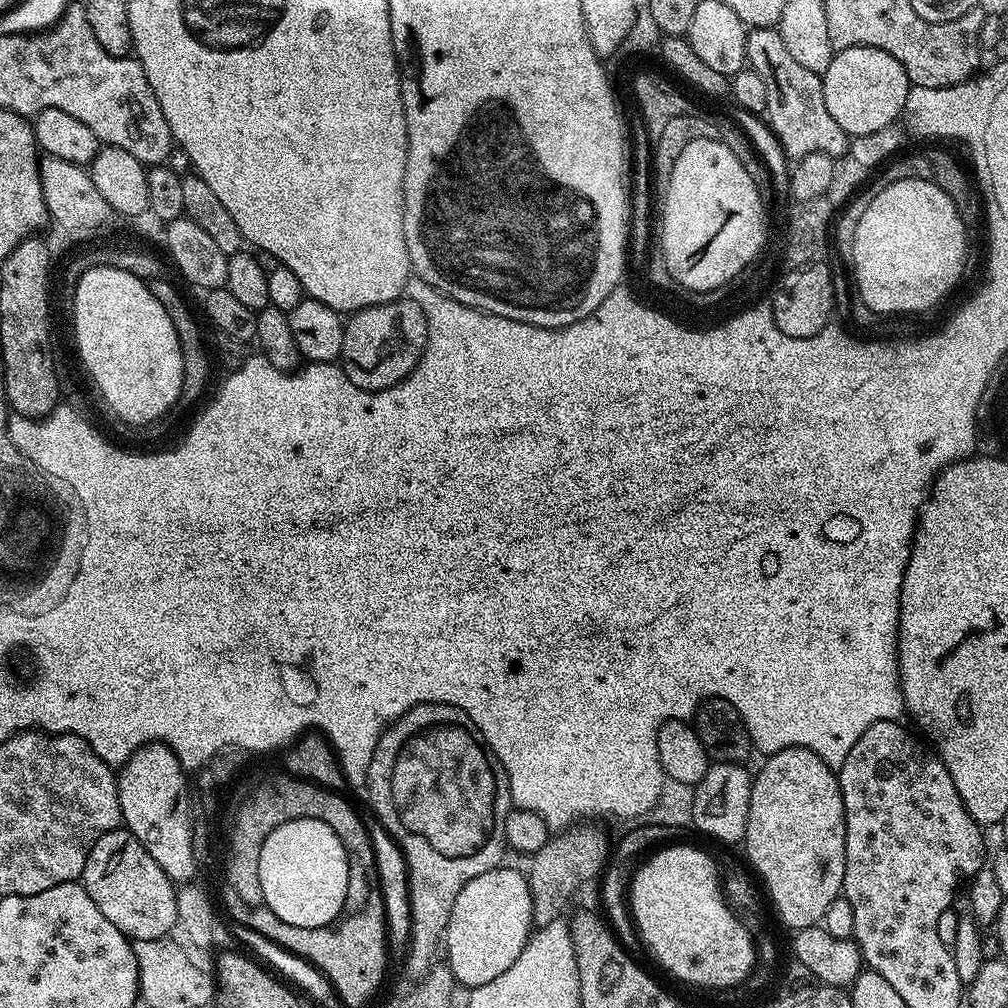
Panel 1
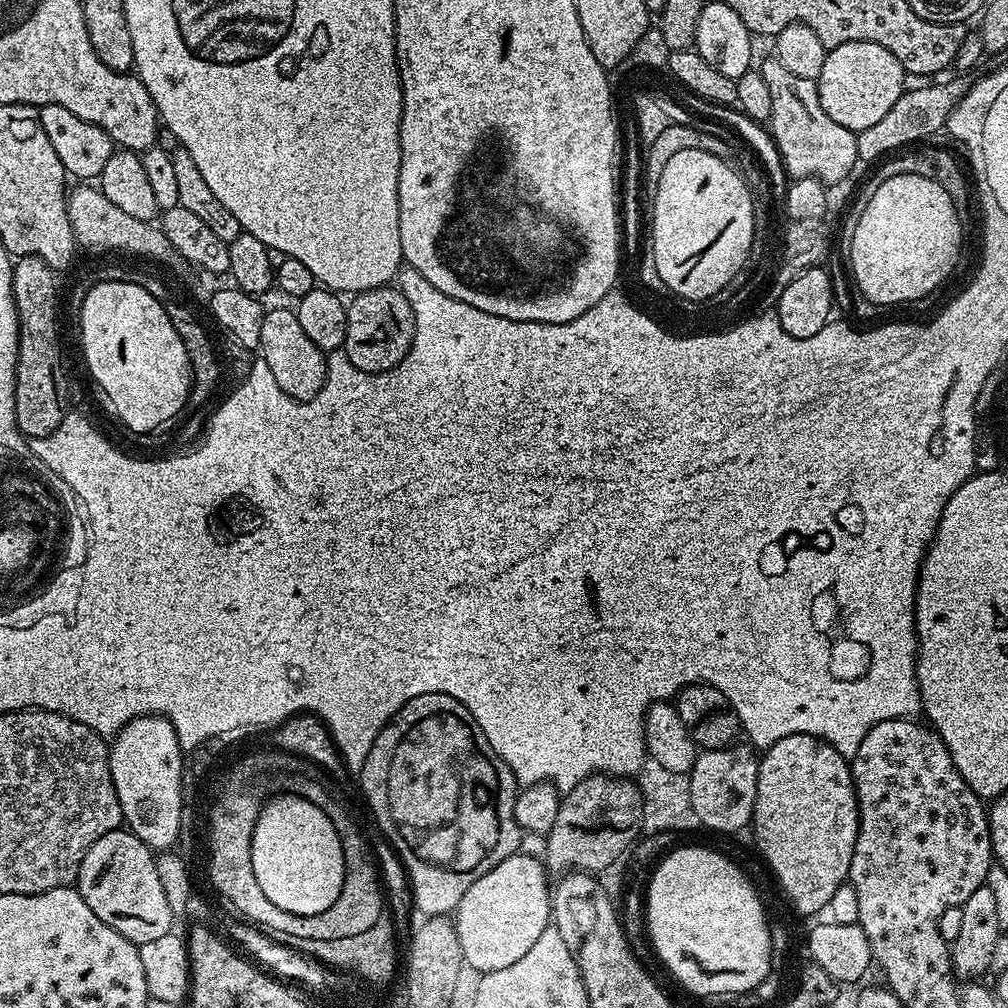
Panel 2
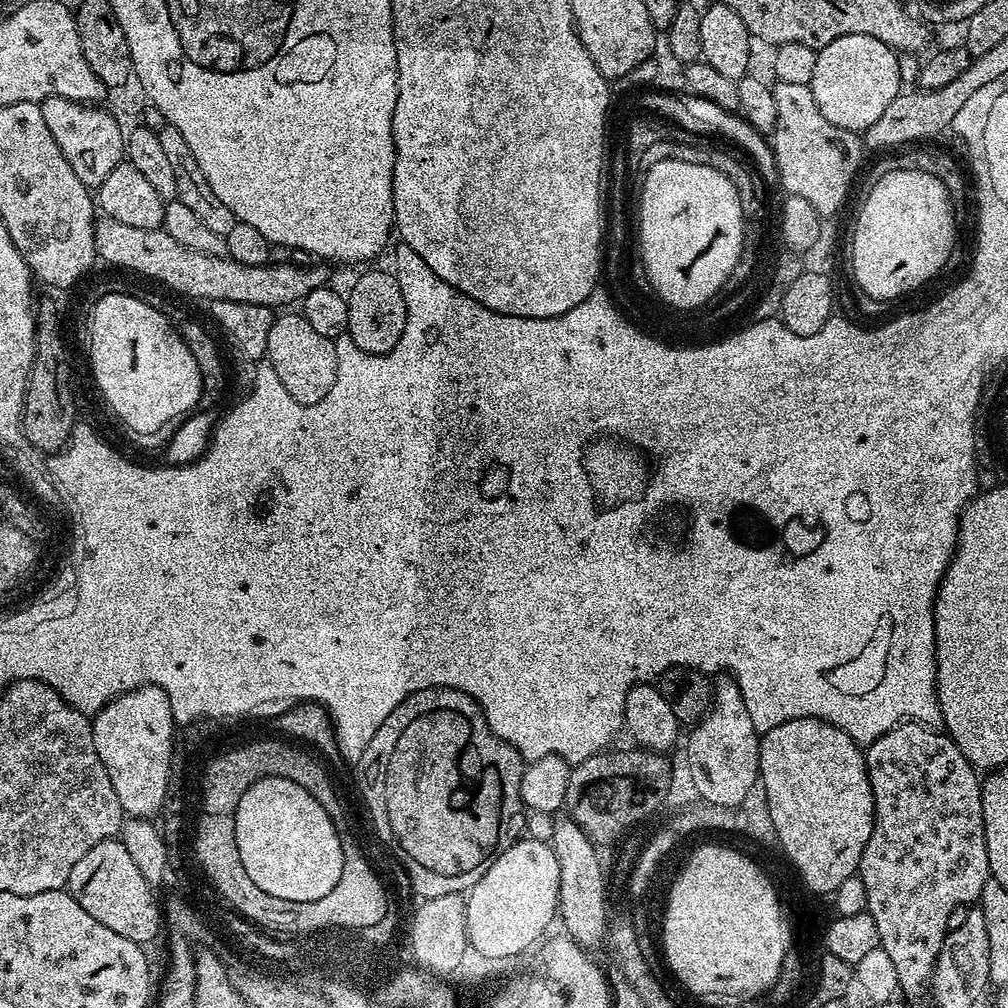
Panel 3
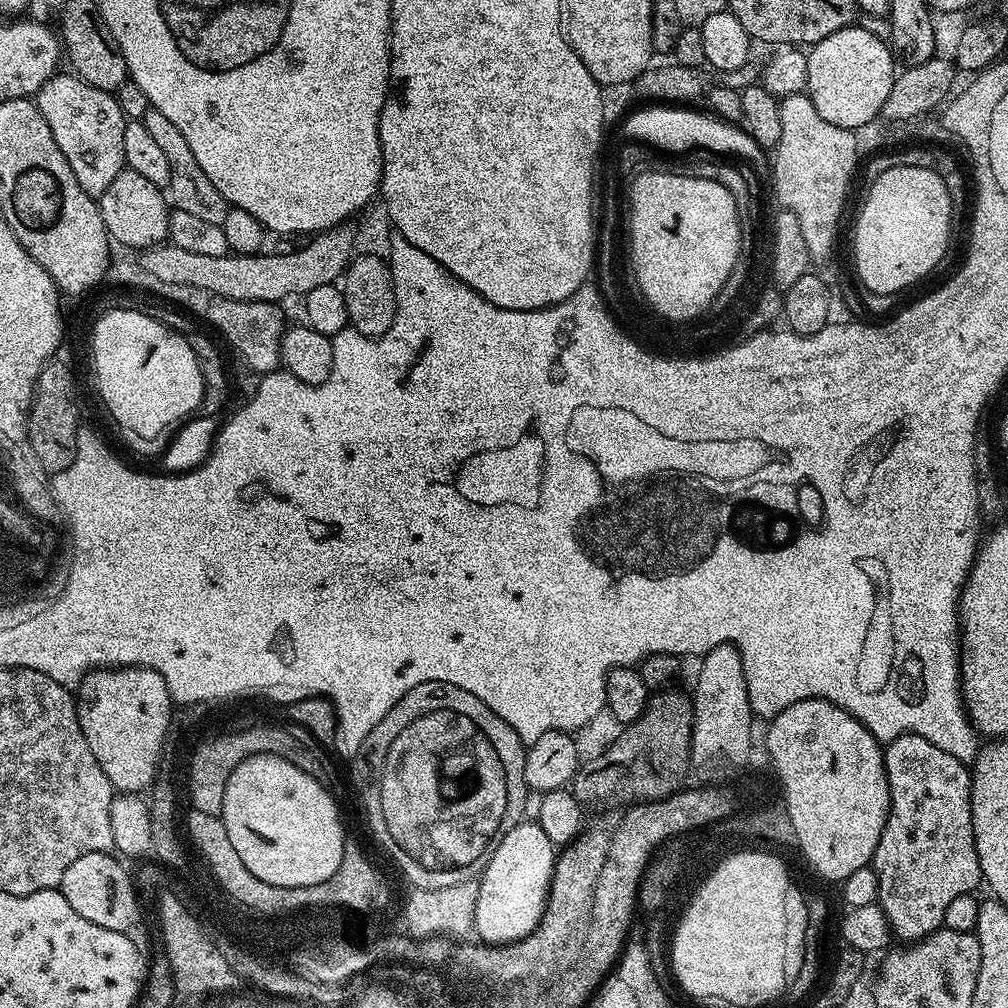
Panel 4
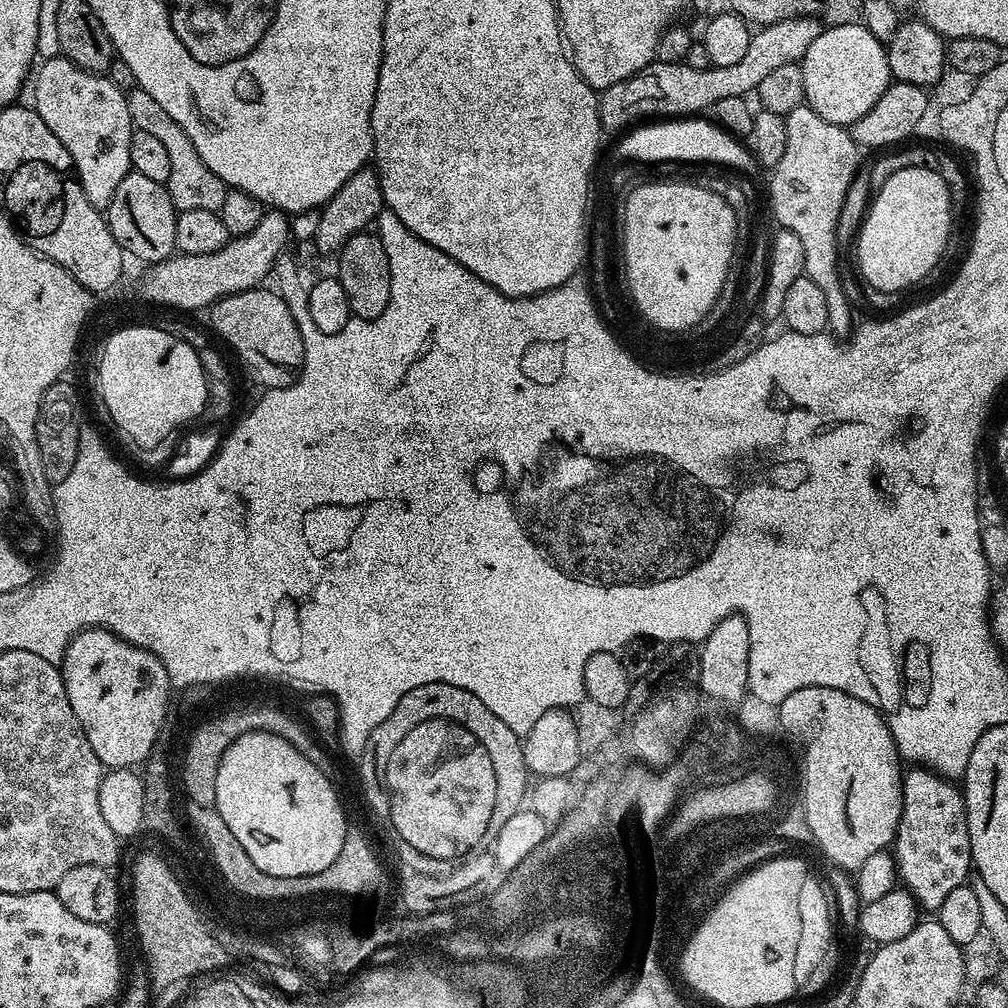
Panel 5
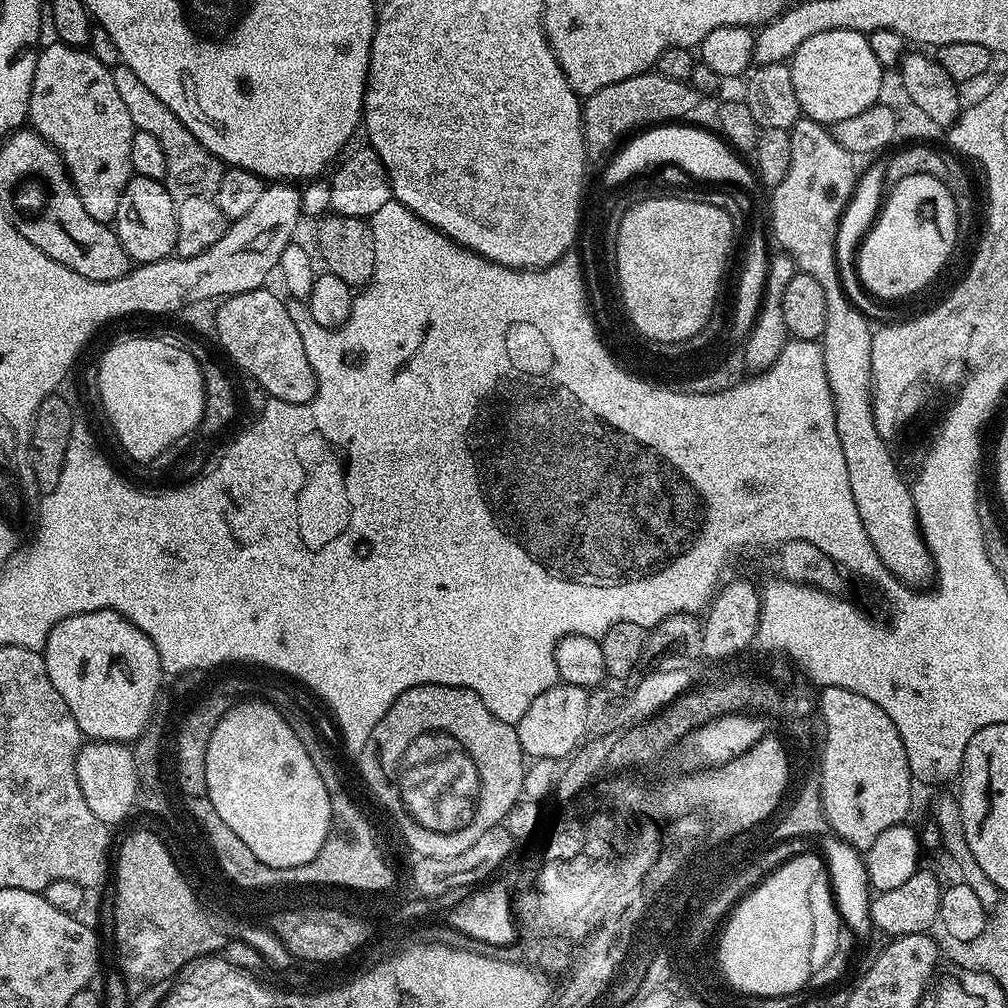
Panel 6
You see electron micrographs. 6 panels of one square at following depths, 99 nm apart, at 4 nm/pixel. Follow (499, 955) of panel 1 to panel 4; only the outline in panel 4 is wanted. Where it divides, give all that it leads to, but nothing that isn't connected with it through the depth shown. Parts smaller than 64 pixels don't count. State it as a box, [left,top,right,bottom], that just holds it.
[474,822,557,945]

